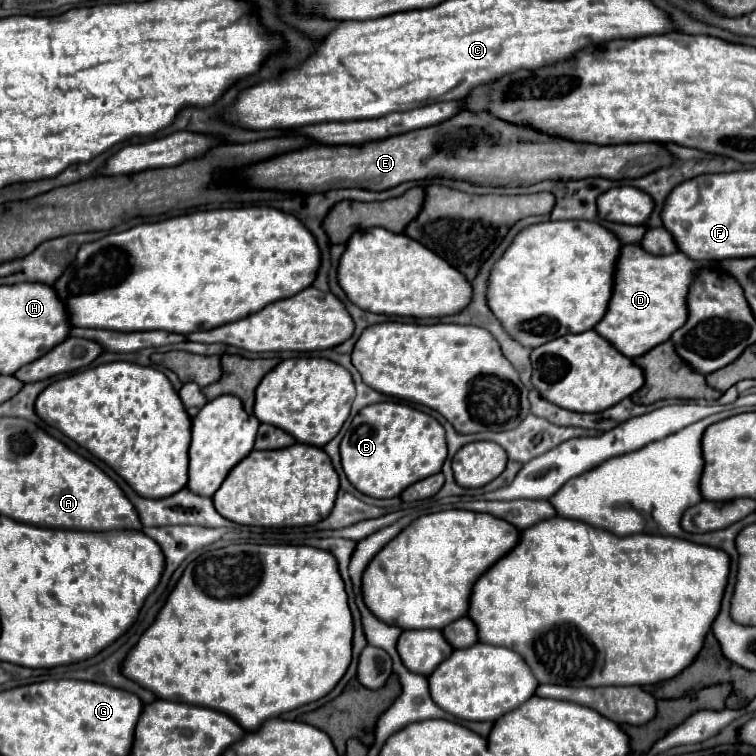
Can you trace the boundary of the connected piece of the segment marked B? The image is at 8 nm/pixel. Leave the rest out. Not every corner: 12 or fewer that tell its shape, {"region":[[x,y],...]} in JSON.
{"region":[[401,403],[361,409],[341,441],[349,483],[397,497],[435,475],[445,429]]}

